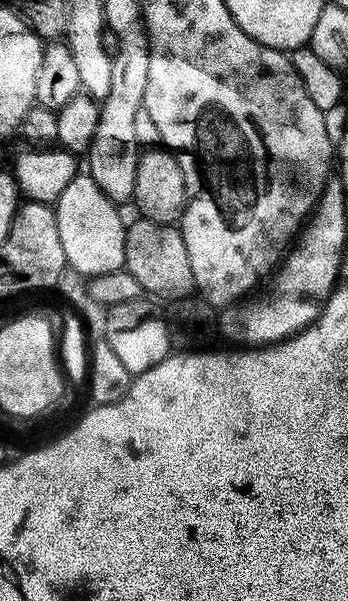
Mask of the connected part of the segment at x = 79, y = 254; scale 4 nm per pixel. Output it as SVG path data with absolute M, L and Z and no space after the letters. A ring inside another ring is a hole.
M77 182L70 185L55 205L58 234L62 234L69 269L87 278L125 271L128 228L120 217L121 209L110 197L102 194L97 184L85 184Z

